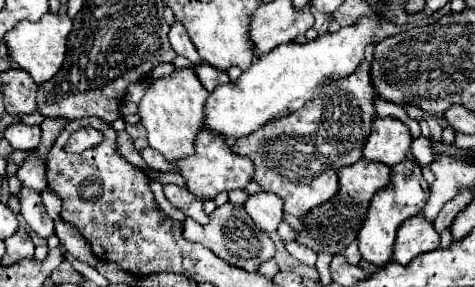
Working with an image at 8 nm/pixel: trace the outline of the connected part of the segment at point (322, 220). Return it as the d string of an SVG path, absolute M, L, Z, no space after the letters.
M359 160L357 164L351 164L347 168L339 170L339 196L335 200L329 200L323 208L315 208L311 216L307 216L303 232L299 232L299 244L305 244L313 248L315 252L329 252L329 254L341 254L343 248L355 240L371 198L375 192L385 188L391 182L391 168L381 162L371 162L371 160Z

